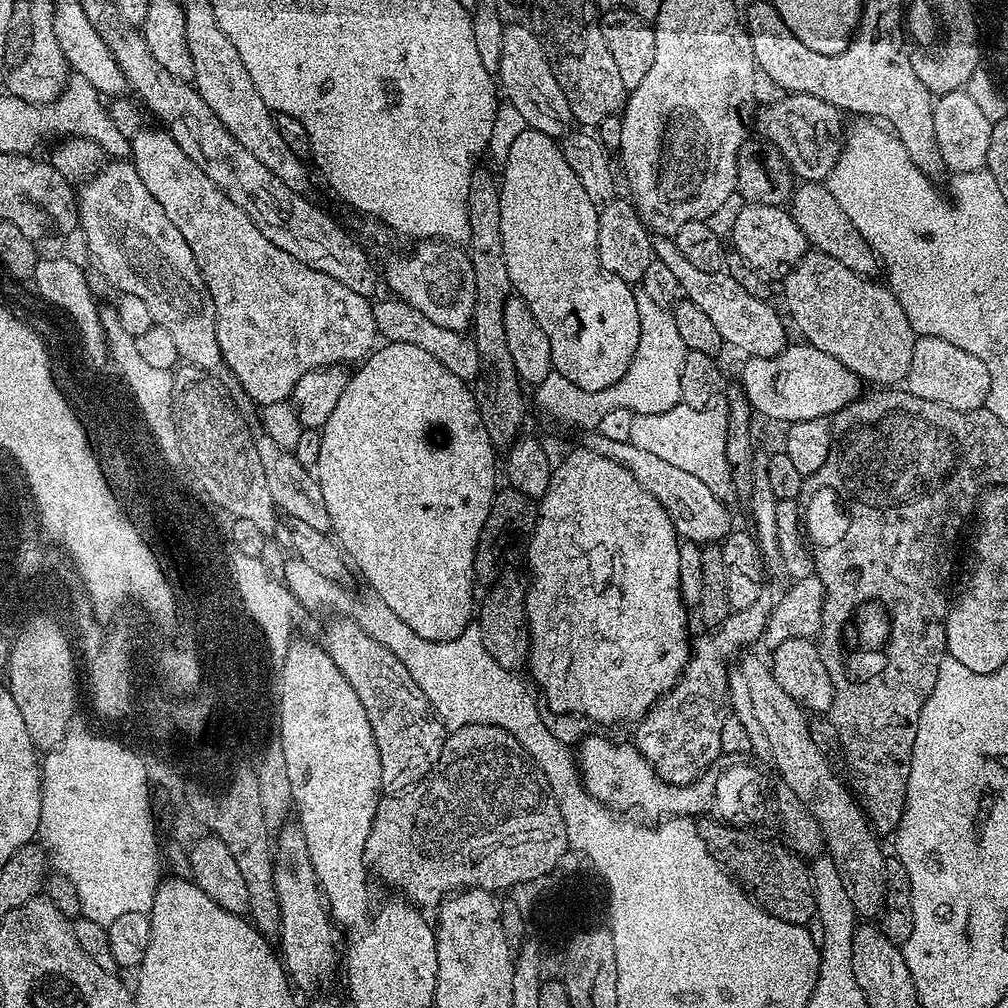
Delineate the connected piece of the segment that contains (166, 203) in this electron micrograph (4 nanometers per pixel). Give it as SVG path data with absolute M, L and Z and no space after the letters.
M141 127L131 137L130 162L142 178L142 186L154 194L154 202L162 206L166 218L178 226L186 246L198 262L198 270L210 290L210 298L216 311L218 346L222 350L224 364L235 378L239 388L249 396L253 405L263 406L288 400L302 374L331 364L347 365L347 360L360 362L377 347L378 333L369 297L354 294L354 290L334 282L319 270L310 270L306 262L298 262L286 250L278 250L258 226L182 154L178 142L159 127Z

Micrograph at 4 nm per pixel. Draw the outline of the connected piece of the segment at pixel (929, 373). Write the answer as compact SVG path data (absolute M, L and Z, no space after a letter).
M941 336L917 337L910 370L906 377L907 391L927 401L937 401L952 409L970 410L983 407L989 394L989 371L977 355L951 345Z

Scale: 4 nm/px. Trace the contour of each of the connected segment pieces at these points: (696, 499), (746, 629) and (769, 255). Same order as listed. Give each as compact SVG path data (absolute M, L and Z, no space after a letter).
M600 430L585 431L583 447L594 454L602 454L602 458L610 458L626 466L626 470L630 470L630 474L638 478L638 486L658 498L681 541L692 541L701 546L714 544L723 541L733 531L732 516L727 508L729 505L719 500L714 490L706 487L699 478L694 478L694 474L689 474L687 470L678 470L678 466L670 466L670 462L662 462L662 458L657 458L653 453L638 450L638 446L634 446L626 438L615 440L614 437L603 436L602 433Z
M762 590L754 602L754 606L743 610L733 610L720 627L711 633L712 644L700 644L691 649L688 657L688 665L684 668L684 674L677 680L671 690L660 697L655 706L642 717L635 725L636 737L634 743L636 749L650 762L650 766L668 784L693 784L699 776L704 775L713 767L712 763L722 756L722 726L725 719L730 716L728 702L728 674L730 663L728 659L735 657L743 644L752 644L761 639L767 628L767 619L770 618L774 605L774 596L768 590Z
M746 204L742 207L732 224L731 247L761 275L785 275L807 253L808 243L802 230L791 213L779 205Z

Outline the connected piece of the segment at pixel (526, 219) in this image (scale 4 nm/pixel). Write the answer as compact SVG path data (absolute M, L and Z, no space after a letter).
M527 127L511 143L509 153L506 154L506 160L502 165L502 171L504 171L504 180L499 181L500 209L502 210L502 222L500 223L502 226L502 254L506 258L506 274L510 274L510 282L515 295L521 296L526 306L530 306L530 314L534 314L538 326L542 326L542 330L546 333L546 338L550 342L553 369L558 374L562 374L562 378L574 382L574 386L587 392L606 390L606 386L614 386L614 382L618 382L618 378L626 374L634 358L634 350L638 350L638 306L636 305L636 292L633 291L630 284L623 281L622 278L615 277L614 274L607 273L599 264L598 218L600 213L598 205L590 198L590 194L586 194L582 182L578 182L578 174L570 170L570 162L566 162L563 147L553 137L533 128Z

